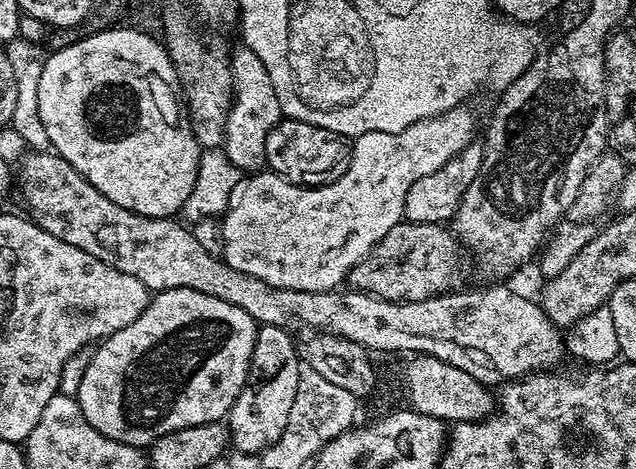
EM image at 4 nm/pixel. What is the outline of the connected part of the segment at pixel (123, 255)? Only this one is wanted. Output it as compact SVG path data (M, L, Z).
M29 152L18 165L18 189L19 185L27 216L37 225L86 251L86 255L134 275L150 291L202 291L202 295L242 307L260 325L305 325L316 329L312 331L344 337L369 351L437 357L485 383L552 371L566 357L566 341L558 326L535 300L527 301L504 283L493 284L493 289L481 293L453 291L425 301L383 301L359 291L311 293L274 289L262 279L254 279L208 254L187 224L179 225L179 220L166 217L143 217L118 207L55 152Z

